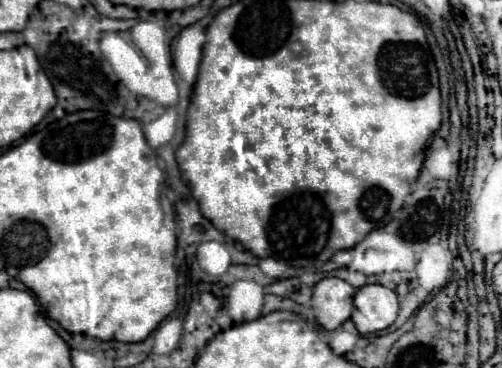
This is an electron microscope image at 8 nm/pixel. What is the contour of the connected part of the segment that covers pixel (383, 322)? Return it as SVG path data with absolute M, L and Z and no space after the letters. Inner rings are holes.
M380 284L358 288L350 320L354 322L360 334L374 334L384 330L396 320L396 316L398 316L398 300L394 290Z

